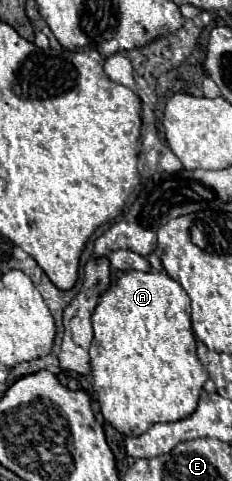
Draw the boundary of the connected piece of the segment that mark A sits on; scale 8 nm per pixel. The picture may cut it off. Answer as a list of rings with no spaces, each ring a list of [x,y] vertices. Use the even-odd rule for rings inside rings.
[[[162,272],[122,274],[102,296],[92,314],[94,340],[90,346],[93,392],[104,420],[124,436],[144,434],[152,424],[188,418],[196,406],[208,374],[196,356],[196,338],[190,326],[190,298],[184,288]]]

